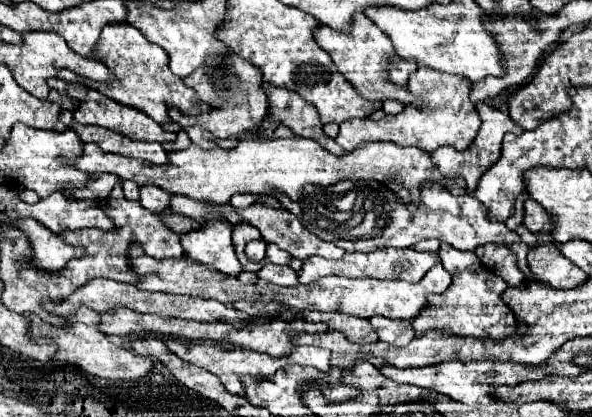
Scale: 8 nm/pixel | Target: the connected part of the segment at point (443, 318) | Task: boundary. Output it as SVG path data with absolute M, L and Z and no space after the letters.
M441 243L439 249L443 267L451 273L453 283L441 295L429 297L429 311L423 311L417 319L411 321L415 335L427 333L429 329L457 333L457 337L489 337L493 341L501 341L501 337L511 337L515 333L515 317L513 311L501 301L501 293L507 289L507 283L495 275L491 269L483 273L483 263L473 251L457 251L451 245Z

